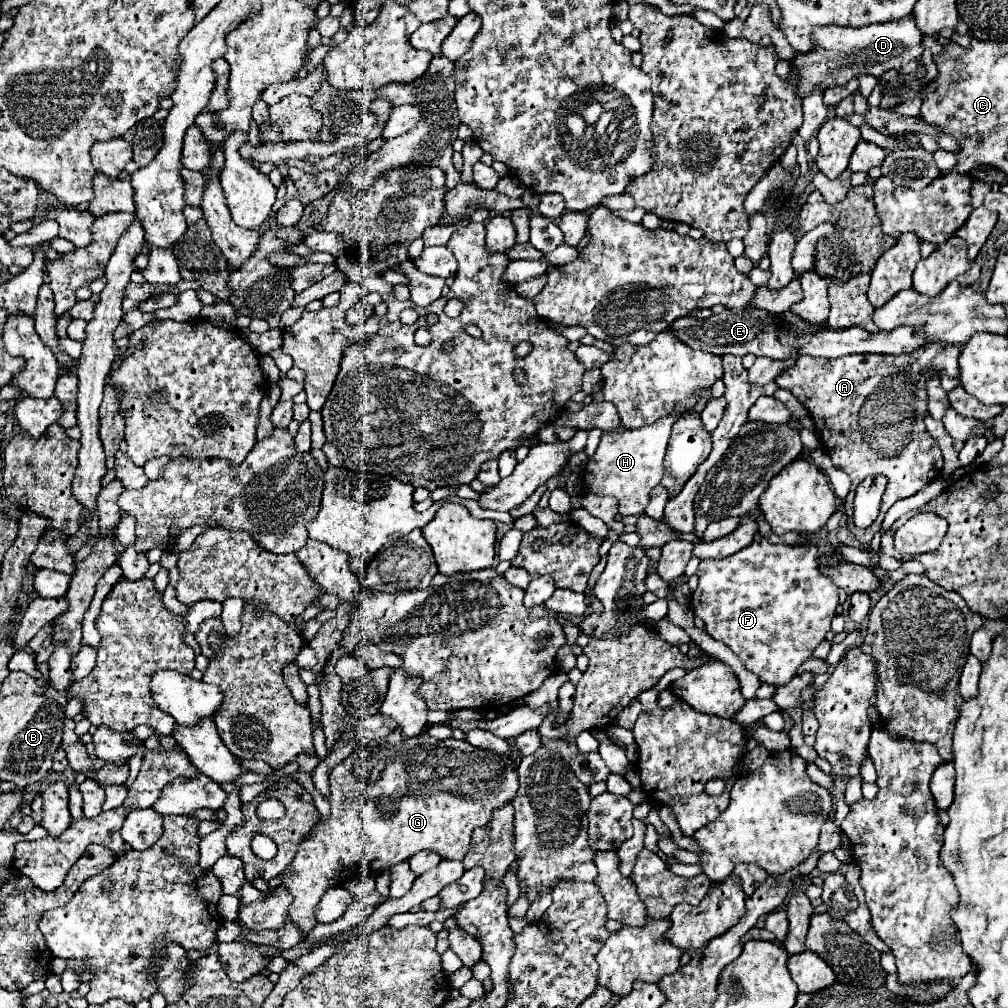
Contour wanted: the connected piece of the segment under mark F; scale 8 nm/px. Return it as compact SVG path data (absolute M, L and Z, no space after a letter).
M766 539L762 541L754 541L752 545L744 547L742 551L738 551L736 555L732 557L724 557L724 559L704 559L700 561L700 567L698 567L698 577L700 577L700 583L698 583L698 589L692 593L690 597L690 605L694 609L694 615L700 617L704 621L704 629L708 635L712 635L716 641L722 641L724 645L728 645L736 655L738 659L744 663L744 667L748 671L752 671L754 675L760 677L762 683L768 683L768 685L774 685L774 687L780 687L784 683L788 683L798 667L808 661L812 657L812 651L818 647L820 641L824 641L826 633L830 631L830 623L836 615L836 605L838 605L838 587L818 571L818 553L816 553L816 545L814 543L806 543L806 545L772 545L768 543Z

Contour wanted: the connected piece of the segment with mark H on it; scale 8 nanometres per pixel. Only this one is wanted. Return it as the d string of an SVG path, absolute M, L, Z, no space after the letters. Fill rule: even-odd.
M672 413L664 419L658 419L652 425L644 425L638 429L616 429L602 433L600 445L596 453L588 459L584 473L586 479L592 479L592 489L586 487L586 491L592 491L600 497L616 497L618 499L618 513L620 515L638 515L646 509L650 491L660 485L664 477L664 451L670 437L670 429L680 419L680 415Z

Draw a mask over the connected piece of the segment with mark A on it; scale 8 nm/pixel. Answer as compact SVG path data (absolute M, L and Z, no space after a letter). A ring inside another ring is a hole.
M928 343L920 351L902 355L864 353L844 359L812 359L810 355L800 355L794 367L774 379L778 387L788 389L808 409L816 435L834 467L850 475L852 489L844 501L846 527L860 543L868 543L876 535L884 513L898 499L918 493L926 483L940 477L942 453L924 425L924 417L928 415L926 381L932 375L958 377L958 355L960 345L942 343ZM878 473L888 477L880 515L868 529L858 529L853 521L856 487L866 477Z

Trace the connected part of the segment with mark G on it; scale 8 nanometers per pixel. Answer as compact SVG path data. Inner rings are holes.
M392 731L384 739L374 739L350 753L342 763L338 763L330 773L330 805L332 813L314 825L310 837L306 837L292 863L290 873L280 873L282 885L294 897L290 907L290 919L300 927L306 937L316 925L316 903L322 893L338 885L338 879L346 879L360 872L378 875L390 865L408 861L414 853L428 849L444 859L464 859L470 835L474 827L484 827L490 823L492 813L502 807L502 793L506 791L506 803L518 791L518 773L510 753L496 755L492 751L476 749L466 741L456 739L434 739L428 735L418 735L416 739L400 739L398 731Z

